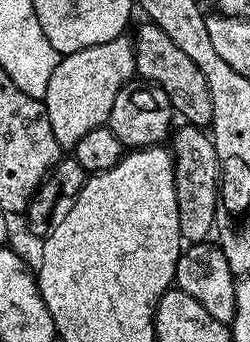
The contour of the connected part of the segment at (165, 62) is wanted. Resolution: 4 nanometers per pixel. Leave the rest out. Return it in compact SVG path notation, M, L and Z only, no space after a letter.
M149 21L137 29L134 34L136 45L136 75L141 80L147 81L157 87L160 87L166 97L172 102L172 110L181 120L195 125L201 129L207 128L212 122L212 107L210 89L207 88L206 78L202 75L202 70L190 61L186 55L158 27L158 25Z

